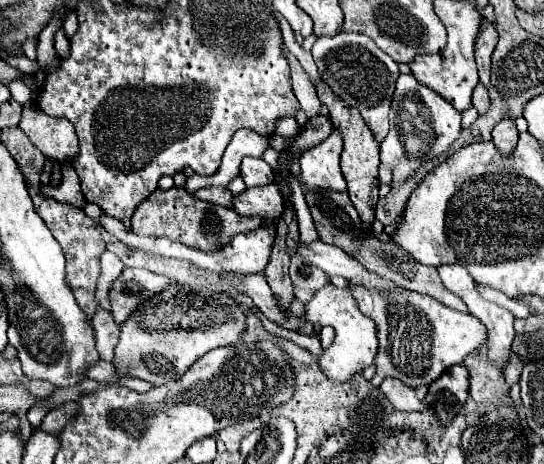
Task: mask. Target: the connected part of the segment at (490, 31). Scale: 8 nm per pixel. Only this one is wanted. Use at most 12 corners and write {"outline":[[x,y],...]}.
{"outline":[[482,21],[476,39],[480,83],[490,87],[490,57],[498,43],[492,23]]}

